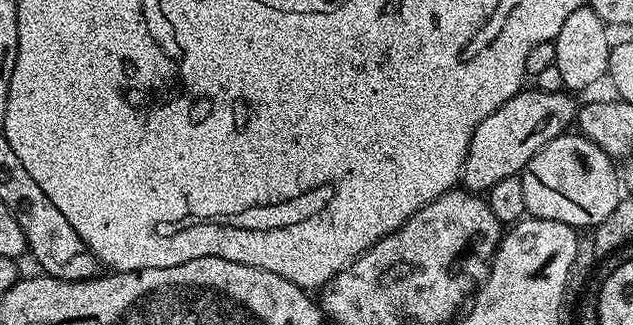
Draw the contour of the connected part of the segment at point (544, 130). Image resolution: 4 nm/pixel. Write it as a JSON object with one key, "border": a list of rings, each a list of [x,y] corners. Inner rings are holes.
{"border":[[[535,87],[525,88],[516,93],[494,115],[486,115],[482,123],[474,131],[470,139],[470,147],[466,151],[464,172],[462,174],[463,188],[470,193],[483,194],[494,183],[507,177],[515,177],[523,173],[526,163],[550,139],[565,132],[568,125],[577,120],[578,105],[572,102],[567,92],[542,91]]]}

